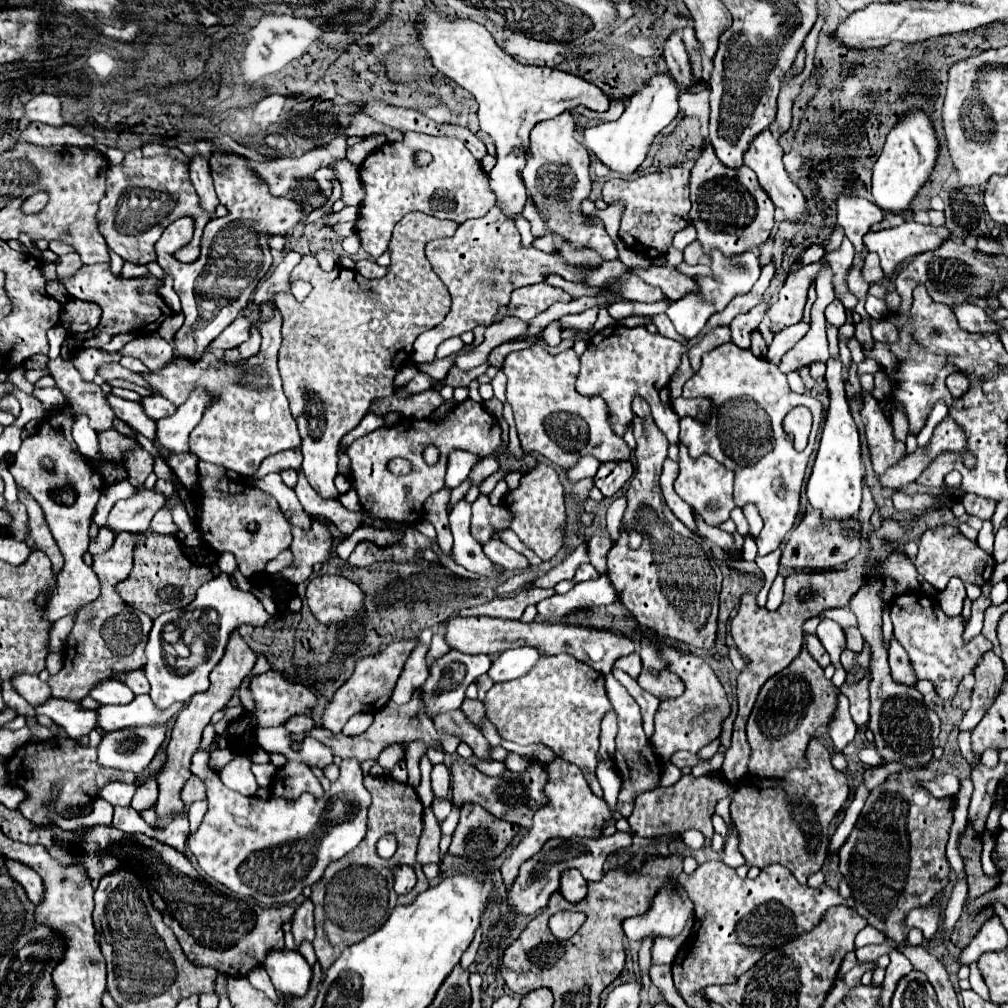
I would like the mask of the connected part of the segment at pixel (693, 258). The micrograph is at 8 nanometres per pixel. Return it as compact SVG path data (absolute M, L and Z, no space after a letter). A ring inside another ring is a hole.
M698 242L690 244L690 246L686 248L686 252L684 252L684 262L686 262L688 266L694 266L694 264L698 264L698 262L700 262L700 258L702 258L700 244L698 244Z

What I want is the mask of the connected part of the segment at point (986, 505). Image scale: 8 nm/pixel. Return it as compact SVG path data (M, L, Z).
M966 496L966 498L960 498L966 512L970 516L978 516L982 520L990 520L992 514L994 514L994 508L996 508L996 502L994 500L988 500L988 498L980 498L980 496Z

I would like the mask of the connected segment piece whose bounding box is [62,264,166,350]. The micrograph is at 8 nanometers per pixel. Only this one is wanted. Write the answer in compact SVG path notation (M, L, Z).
M96 264L96 266L82 266L74 276L62 280L66 286L68 294L76 300L86 300L86 302L96 302L104 312L100 318L100 326L92 330L92 334L78 336L76 348L88 348L88 346L100 346L110 342L116 334L122 332L142 332L148 330L150 326L162 322L166 318L166 304L162 296L158 294L160 282L150 276L150 278L136 278L136 280L124 280L116 278L110 272L110 264Z

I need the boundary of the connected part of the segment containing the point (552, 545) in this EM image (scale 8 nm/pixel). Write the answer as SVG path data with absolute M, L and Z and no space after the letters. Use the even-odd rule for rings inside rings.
M540 464L536 472L530 472L520 480L520 486L516 490L506 494L504 502L514 514L510 528L534 554L538 554L544 562L550 560L562 548L566 528L566 494L556 470L548 464Z

